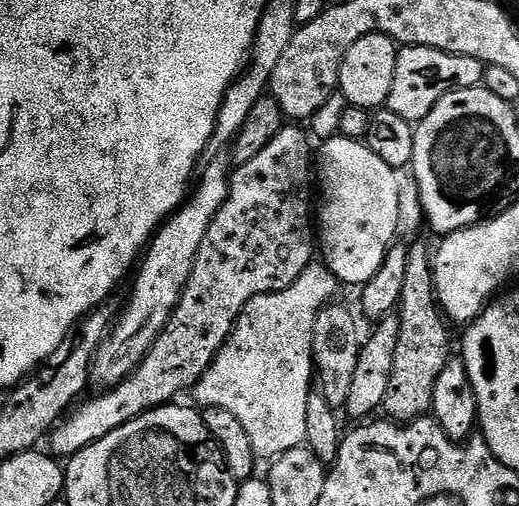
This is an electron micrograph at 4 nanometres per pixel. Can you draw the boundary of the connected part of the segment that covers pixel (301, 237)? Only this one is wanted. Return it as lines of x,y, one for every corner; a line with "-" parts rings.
299,126
283,127
283,129
280,130
280,132
277,134
277,138
273,138
273,142
269,142
269,146
265,146
265,150
261,150
261,154
257,154
257,158
252,158
251,161
238,165
238,167
234,169
233,175
231,177
231,190
229,194
227,195
227,201
225,202
225,206
221,208
221,210
217,214
217,218
215,218
213,222
211,223
211,225
209,226
209,230
205,234
205,242
201,242
201,250
197,252
197,258
195,259
195,269
193,270
193,274
189,274
189,282
187,283
187,285
185,286
185,290
183,291
183,299
180,300
179,304
175,307
175,312
174,314
172,314
170,322
167,323
167,325
165,326
165,330
163,331
162,334
159,335
159,337
157,338
157,342
153,342
153,346
149,350
149,354
147,355
147,357
145,357
143,361
138,366
135,367
134,372
132,372
131,375
127,377
127,379
123,380
115,388
109,388
109,389
100,391
98,394
95,394
95,397
93,397
92,400
84,399
82,402
76,403
74,407
72,407
70,411
68,411
66,415
64,415
63,419
60,420
59,423
56,424
55,427
51,429
49,433
49,441
51,440
51,448
49,447
50,455
56,458
70,458
73,456
78,456
80,454
86,453
85,450
87,447
90,446
90,444
96,443
95,445
98,445
100,442
103,442
103,441
98,442
98,440
103,440
106,438
106,436
111,436
111,435
112,435
111,437
114,437
116,435
116,433
114,434
114,432
117,431
118,428
119,428
119,431
126,429
127,425
130,424
131,421
137,419
138,416
144,416
146,412
152,412
156,408
163,407
164,404
172,403
172,401
174,401
176,398
179,398
179,395
181,395
182,392
190,393
192,389
194,389
197,381
201,379
202,376
205,375
205,373
209,370
209,366
215,360
215,355
217,355
221,351
221,349
223,349
223,347
225,346
225,342
227,341
227,339
231,337
232,332
235,331
235,324
239,320
239,315
243,313
243,311
245,310
245,306
247,305
247,303
249,303
249,301
251,301
253,298
257,298
258,296
265,295
265,293
267,292
280,292
281,290
285,290
289,286
293,286
293,282
297,282
297,278
301,278
301,274
304,272
304,270
307,269
307,267
309,267
311,263
316,259
316,256
317,256
317,224
316,224
316,221
313,219
313,144
311,148
310,142
307,141
307,138
309,139
308,133
306,131
304,131
303,133
302,130
299,128
302,128
302,127
299,127

